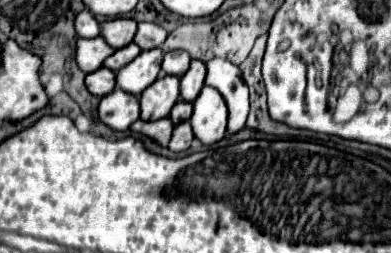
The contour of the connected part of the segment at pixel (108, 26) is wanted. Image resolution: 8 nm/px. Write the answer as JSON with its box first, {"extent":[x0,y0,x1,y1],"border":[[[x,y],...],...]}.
{"extent":[100,18,136,48],"border":[[[130,18],[106,20],[100,24],[100,34],[112,48],[122,48],[130,44],[134,38],[134,30],[136,30],[136,22]]]}

